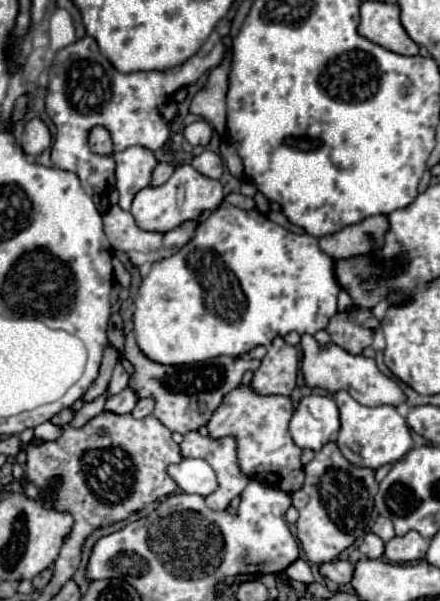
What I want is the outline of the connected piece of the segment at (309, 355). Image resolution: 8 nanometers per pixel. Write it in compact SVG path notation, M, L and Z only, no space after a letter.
M311 335L301 337L301 351L303 351L301 373L303 373L303 381L309 389L319 387L319 389L325 389L331 395L345 389L345 391L351 393L351 397L355 401L359 401L361 405L369 405L369 407L375 407L375 405L393 405L393 407L397 407L397 405L405 403L405 395L399 389L399 385L393 379L385 377L377 369L373 359L363 357L363 355L351 355L351 353L343 351L341 347L337 347L335 343L321 345Z

